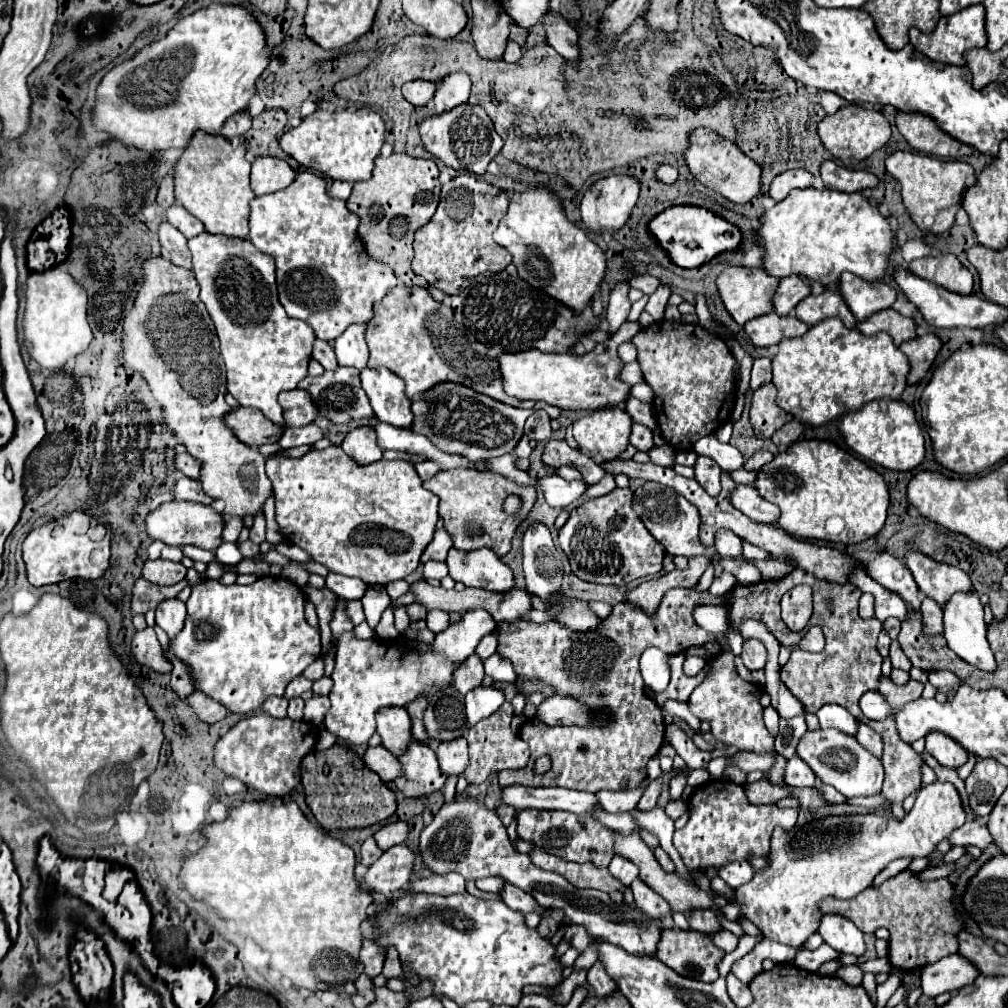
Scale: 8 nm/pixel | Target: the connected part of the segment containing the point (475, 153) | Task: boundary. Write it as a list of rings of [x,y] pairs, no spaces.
[[[469,103],[457,105],[451,111],[441,115],[427,117],[419,125],[419,135],[421,135],[423,147],[431,155],[441,159],[447,167],[453,167],[459,171],[465,169],[475,175],[485,175],[487,165],[503,147],[503,139],[497,135],[493,121],[487,117],[485,109],[479,109],[479,105],[469,105]]]

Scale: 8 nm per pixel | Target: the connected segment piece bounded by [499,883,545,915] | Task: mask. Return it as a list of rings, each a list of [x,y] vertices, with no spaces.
[[[505,883],[505,889],[503,889],[499,895],[501,895],[501,899],[503,899],[503,903],[505,903],[507,907],[511,907],[511,909],[515,909],[515,911],[519,911],[519,913],[523,913],[523,915],[531,913],[533,909],[535,909],[535,911],[539,911],[539,913],[543,913],[543,911],[545,911],[543,907],[539,907],[539,905],[537,905],[537,901],[535,901],[529,893],[525,893],[525,891],[517,889],[517,887],[515,887],[515,885],[511,885],[511,883]]]

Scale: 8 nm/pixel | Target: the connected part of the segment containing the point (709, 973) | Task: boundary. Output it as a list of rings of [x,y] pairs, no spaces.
[[[673,927],[661,933],[657,959],[683,977],[713,983],[719,977],[717,965],[723,957],[725,951],[715,947],[711,937],[699,931]]]

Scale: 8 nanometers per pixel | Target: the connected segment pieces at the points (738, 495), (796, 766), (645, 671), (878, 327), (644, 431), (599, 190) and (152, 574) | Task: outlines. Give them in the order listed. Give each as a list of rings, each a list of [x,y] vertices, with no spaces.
[[[737,485],[731,491],[729,499],[731,499],[731,505],[733,507],[741,509],[741,513],[745,513],[753,521],[759,521],[759,523],[775,523],[777,517],[779,517],[777,505],[761,499],[753,485]]]
[[[797,755],[787,761],[785,773],[783,773],[783,781],[787,785],[791,785],[791,787],[815,787],[817,785],[815,773]]]
[[[649,647],[641,655],[641,675],[649,689],[663,691],[669,685],[669,655],[657,647]]]
[[[883,309],[877,311],[873,317],[857,323],[857,329],[863,335],[875,335],[879,331],[885,331],[891,335],[891,339],[895,341],[895,345],[899,347],[903,341],[909,341],[915,335],[915,321],[909,317],[899,315],[895,309]]]
[[[633,423],[633,431],[631,431],[631,445],[637,451],[651,451],[653,449],[653,433],[651,429],[647,429],[645,425]]]
[[[609,175],[603,177],[599,181],[595,181],[583,195],[581,199],[581,219],[585,223],[585,227],[593,233],[613,233],[617,229],[621,229],[625,225],[625,221],[631,215],[633,205],[637,203],[639,197],[639,179],[631,177],[631,175]]]
[[[165,559],[147,561],[143,567],[143,577],[157,585],[175,585],[183,581],[185,575],[187,575],[187,569],[181,563],[173,563]]]

